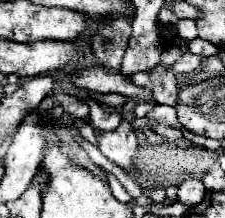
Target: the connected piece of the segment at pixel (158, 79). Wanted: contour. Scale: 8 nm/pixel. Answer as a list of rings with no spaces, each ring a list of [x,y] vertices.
[[[157,66],[151,72],[139,72],[129,76],[129,80],[139,86],[139,88],[147,88],[153,94],[153,100],[157,104],[169,104],[175,106],[175,98],[177,98],[177,80],[171,68],[167,66]]]

